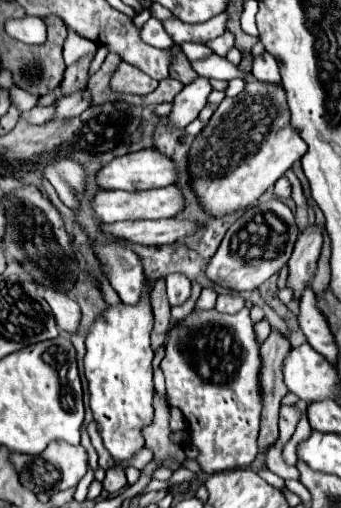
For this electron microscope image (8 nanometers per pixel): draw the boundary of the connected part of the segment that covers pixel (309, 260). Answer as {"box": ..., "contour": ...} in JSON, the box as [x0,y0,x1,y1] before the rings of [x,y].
{"box":[288,223,324,299],"contour":[[[312,223],[300,231],[288,261],[288,269],[290,269],[288,287],[294,291],[294,299],[300,299],[304,287],[314,279],[316,261],[320,257],[322,243],[324,243],[324,235],[320,225]]]}

